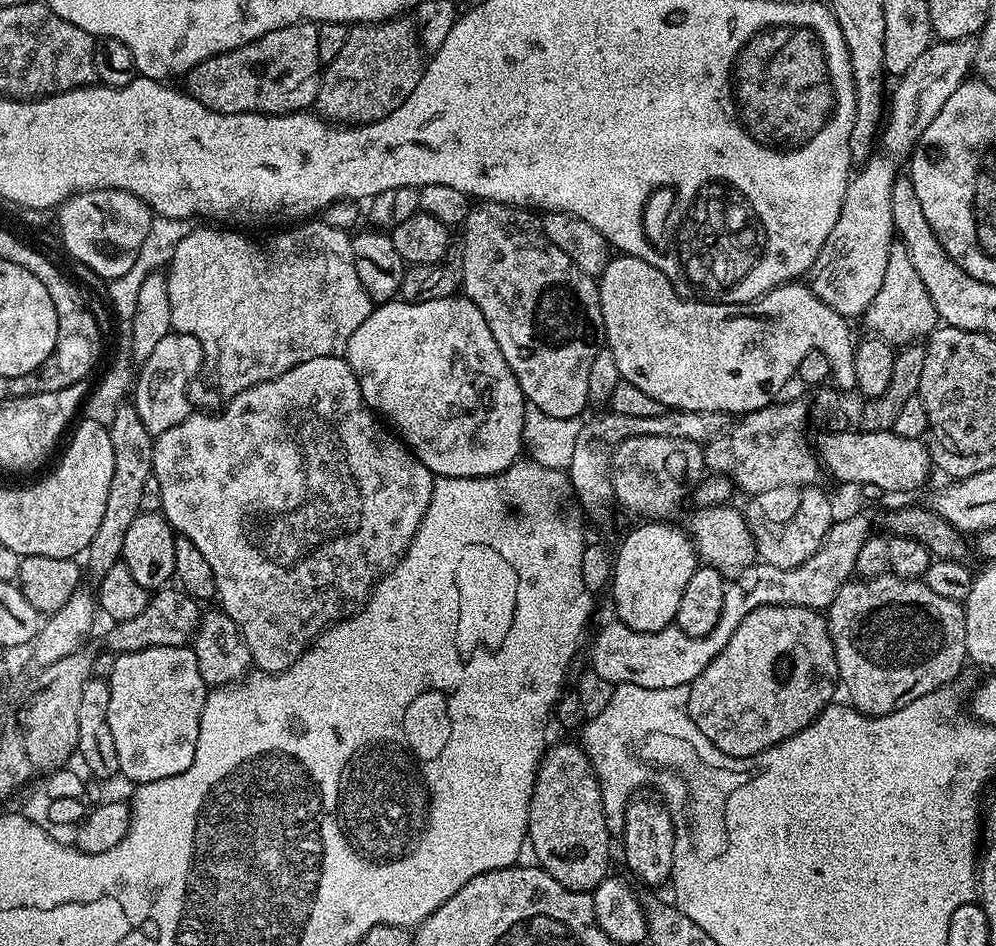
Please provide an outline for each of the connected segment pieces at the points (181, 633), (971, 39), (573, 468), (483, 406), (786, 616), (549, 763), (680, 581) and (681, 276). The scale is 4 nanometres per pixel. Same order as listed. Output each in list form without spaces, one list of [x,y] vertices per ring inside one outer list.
[[[179,586],[157,588],[151,593],[142,609],[134,618],[126,618],[111,625],[108,632],[107,651],[119,654],[137,652],[158,646],[182,648],[191,645],[200,629],[201,605],[192,596],[187,596]]]
[[[967,36],[964,40],[937,39],[926,50],[922,50],[914,66],[910,66],[910,70],[906,70],[906,74],[895,81],[896,88],[894,84],[891,89],[890,109],[882,130],[884,152],[877,151],[863,161],[861,168],[864,169],[861,172],[859,169],[849,179],[838,222],[834,222],[834,230],[830,230],[830,238],[826,238],[810,273],[812,293],[822,298],[830,310],[845,318],[863,317],[882,287],[896,232],[894,209],[890,207],[894,182],[901,171],[896,156],[911,157],[912,147],[918,142],[922,130],[934,122],[934,117],[938,115],[938,110],[942,110],[942,106],[946,106],[950,94],[954,94],[954,90],[958,90],[958,86],[969,79],[979,45],[976,36]]]
[[[667,409],[653,418],[631,417],[604,410],[596,416],[589,415],[580,426],[577,444],[574,446],[571,464],[566,469],[569,485],[576,494],[589,516],[598,522],[606,521],[610,516],[608,504],[613,503],[614,494],[611,478],[612,454],[616,446],[630,437],[670,437],[686,438],[699,444],[708,443],[713,437],[723,432],[728,425],[725,413],[716,411],[682,411]]]
[[[457,294],[417,304],[410,304],[407,300],[399,298],[377,303],[366,318],[366,322],[362,322],[362,326],[358,326],[358,330],[354,330],[354,334],[350,334],[346,359],[358,377],[362,398],[367,402],[369,408],[383,417],[395,429],[399,439],[403,440],[412,449],[412,453],[431,470],[433,477],[478,478],[479,476],[493,476],[506,471],[510,465],[521,459],[524,446],[526,401],[506,358],[502,358],[502,350],[498,350],[498,342],[494,342],[494,334],[490,334],[490,326],[486,326],[486,318],[482,318],[482,310],[478,310],[478,306],[474,306],[474,302],[470,302],[467,296]]]
[[[798,606],[759,608],[742,618],[742,626],[730,634],[730,642],[722,646],[714,662],[692,681],[688,690],[688,713],[694,726],[698,726],[718,750],[731,756],[756,758],[767,748],[809,728],[825,706],[833,703],[835,696],[832,695],[836,688],[838,692],[839,678],[828,622],[817,609]]]
[[[556,744],[547,749],[540,758],[540,768],[536,772],[536,785],[528,807],[527,843],[530,852],[536,855],[535,863],[549,872],[562,886],[571,892],[595,892],[599,884],[609,875],[608,855],[612,852],[608,820],[602,806],[602,790],[595,770],[584,753],[583,747],[576,744]]]
[[[644,522],[624,536],[620,549],[615,549],[612,566],[612,604],[616,607],[615,619],[630,630],[657,632],[675,625],[678,605],[690,574],[698,567],[696,545],[683,527],[675,528],[672,522]]]
[[[708,176],[708,180],[700,180],[696,188],[692,188],[688,196],[680,196],[680,188],[676,184],[656,184],[656,188],[644,196],[644,205],[640,207],[640,224],[642,234],[649,244],[664,260],[672,260],[671,270],[666,270],[666,278],[676,287],[678,295],[690,300],[703,300],[714,304],[724,303],[728,292],[740,284],[750,282],[752,272],[764,264],[764,256],[768,256],[768,247],[772,244],[772,236],[768,236],[768,224],[764,224],[764,216],[756,200],[736,184],[736,180],[728,180],[728,176]]]

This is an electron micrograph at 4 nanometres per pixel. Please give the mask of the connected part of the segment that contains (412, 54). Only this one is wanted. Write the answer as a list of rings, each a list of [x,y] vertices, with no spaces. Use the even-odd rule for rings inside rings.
[[[408,18],[379,20],[377,24],[358,24],[349,31],[346,47],[322,72],[314,108],[325,120],[341,126],[373,124],[394,114],[394,110],[398,110],[398,106],[402,106],[402,102],[406,102],[406,98],[414,94],[414,86],[418,86],[424,73],[425,61],[420,60],[422,49],[416,34],[415,23],[411,19],[404,19]]]

